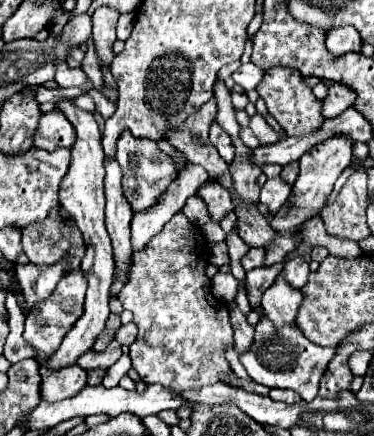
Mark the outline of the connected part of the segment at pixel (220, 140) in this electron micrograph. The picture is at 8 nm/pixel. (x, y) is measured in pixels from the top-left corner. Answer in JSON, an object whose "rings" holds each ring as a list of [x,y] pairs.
{"rings":[[[214,122],[212,128],[210,128],[210,142],[216,146],[216,150],[218,150],[218,154],[222,156],[222,160],[224,160],[226,164],[230,164],[232,158],[234,158],[234,146],[232,146],[232,142],[230,142],[230,136],[228,136],[216,122]]]}

